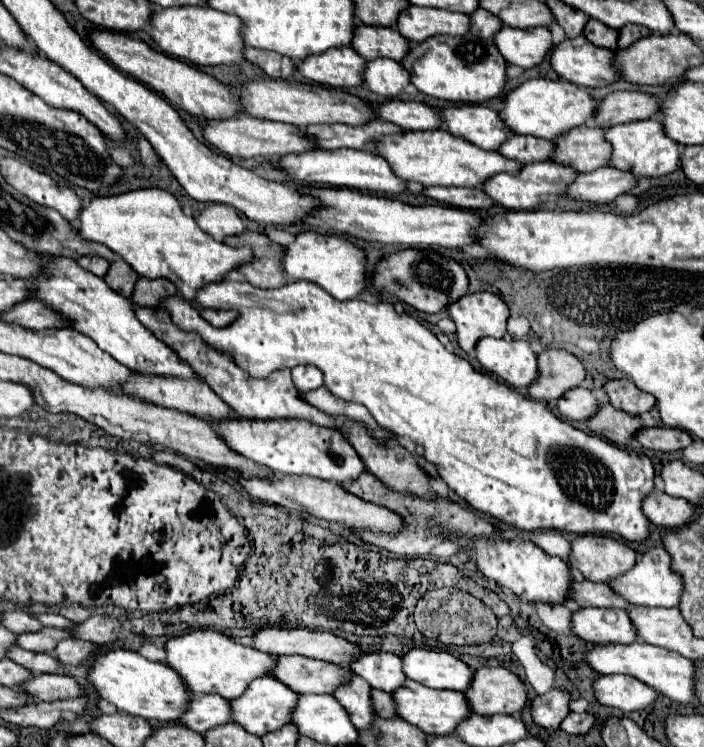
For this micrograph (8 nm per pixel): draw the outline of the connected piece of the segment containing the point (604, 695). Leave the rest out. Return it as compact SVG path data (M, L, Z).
M600 676L594 682L594 696L604 706L636 712L654 704L658 692L632 676Z

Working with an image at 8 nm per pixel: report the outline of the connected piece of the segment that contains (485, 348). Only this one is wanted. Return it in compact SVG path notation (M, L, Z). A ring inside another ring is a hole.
M480 338L476 358L486 372L496 374L514 388L526 388L538 376L536 354L526 340Z

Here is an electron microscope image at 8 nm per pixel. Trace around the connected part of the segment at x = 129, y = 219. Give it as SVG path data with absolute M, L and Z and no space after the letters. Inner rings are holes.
M148 188L148 190L134 190L118 196L94 196L88 206L84 206L78 212L78 220L74 224L76 234L90 242L100 242L108 246L112 252L120 254L140 276L144 278L168 278L176 284L176 288L190 300L198 286L210 282L210 280L222 280L222 276L238 264L244 264L246 260L252 260L252 250L248 248L232 248L224 242L214 240L210 234L202 232L194 218L186 216L178 204L178 200L160 188Z

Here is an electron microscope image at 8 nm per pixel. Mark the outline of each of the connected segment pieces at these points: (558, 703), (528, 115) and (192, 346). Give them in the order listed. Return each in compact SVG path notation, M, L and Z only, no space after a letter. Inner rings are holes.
M550 690L532 700L532 718L544 728L558 728L570 714L572 696L566 690Z
M536 78L526 80L516 90L506 96L506 106L500 110L504 122L510 122L510 128L516 134L530 134L546 140L554 140L572 128L584 126L584 122L592 122L596 118L598 102L590 96L590 92L582 86L576 86L568 80L548 80Z
M134 306L134 310L138 312L138 320L142 324L146 324L146 328L150 328L152 332L158 332L158 336L162 336L162 340L166 340L166 344L170 344L178 352L178 356L182 356L206 380L206 384L234 412L238 412L238 416L254 418L254 420L302 418L302 420L308 420L318 426L334 428L334 420L328 414L310 406L300 396L296 398L296 388L294 388L292 380L282 380L282 378L290 378L288 374L280 376L278 372L274 372L272 376L268 376L268 384L266 384L266 378L258 380L258 378L246 376L246 372L242 372L232 360L226 360L226 356L218 356L218 352L210 352L210 348L206 348L206 344L202 344L202 340L194 340L194 336L182 336L182 332L178 332L178 328L170 328L170 320L166 320L166 316L154 316L154 312L150 312L150 308Z

